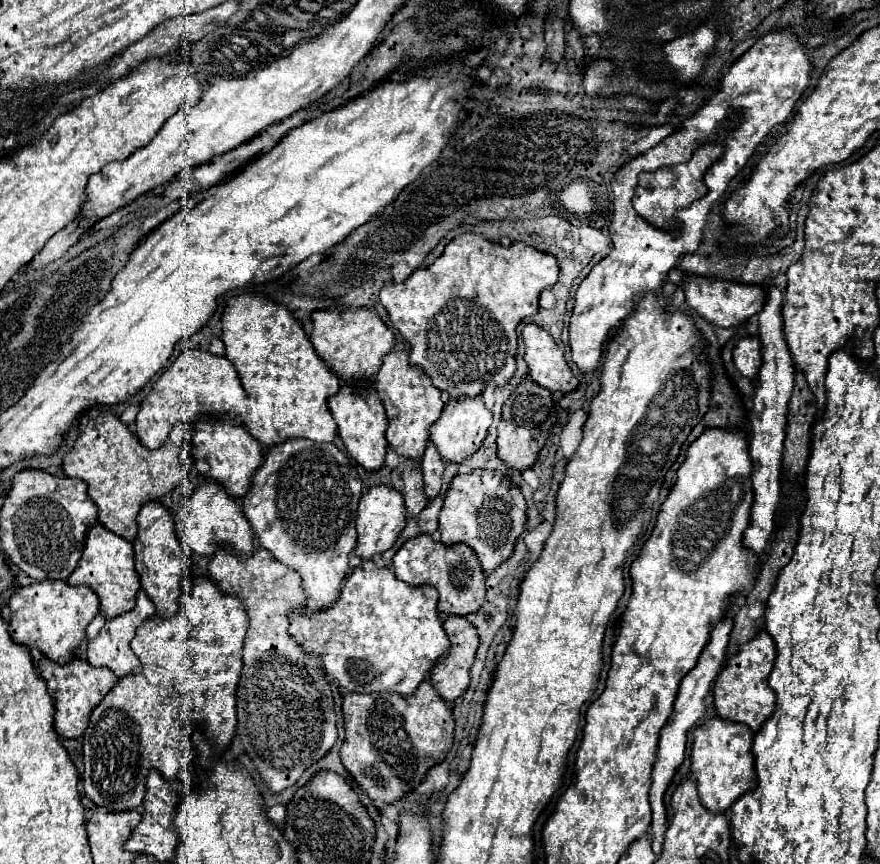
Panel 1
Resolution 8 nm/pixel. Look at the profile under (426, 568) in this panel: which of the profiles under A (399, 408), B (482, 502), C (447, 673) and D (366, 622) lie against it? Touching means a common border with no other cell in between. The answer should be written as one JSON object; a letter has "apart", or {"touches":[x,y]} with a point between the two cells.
{"A":"apart","B":{"touches":[469,547]},"C":{"touches":[454,614]},"D":{"touches":[418,586]}}

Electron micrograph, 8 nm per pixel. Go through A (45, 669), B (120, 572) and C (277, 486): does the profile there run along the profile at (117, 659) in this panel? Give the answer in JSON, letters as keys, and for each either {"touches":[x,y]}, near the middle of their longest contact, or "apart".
{"A":{"touches":[103,667]},"B":{"touches":[126,612]},"C":"apart"}

